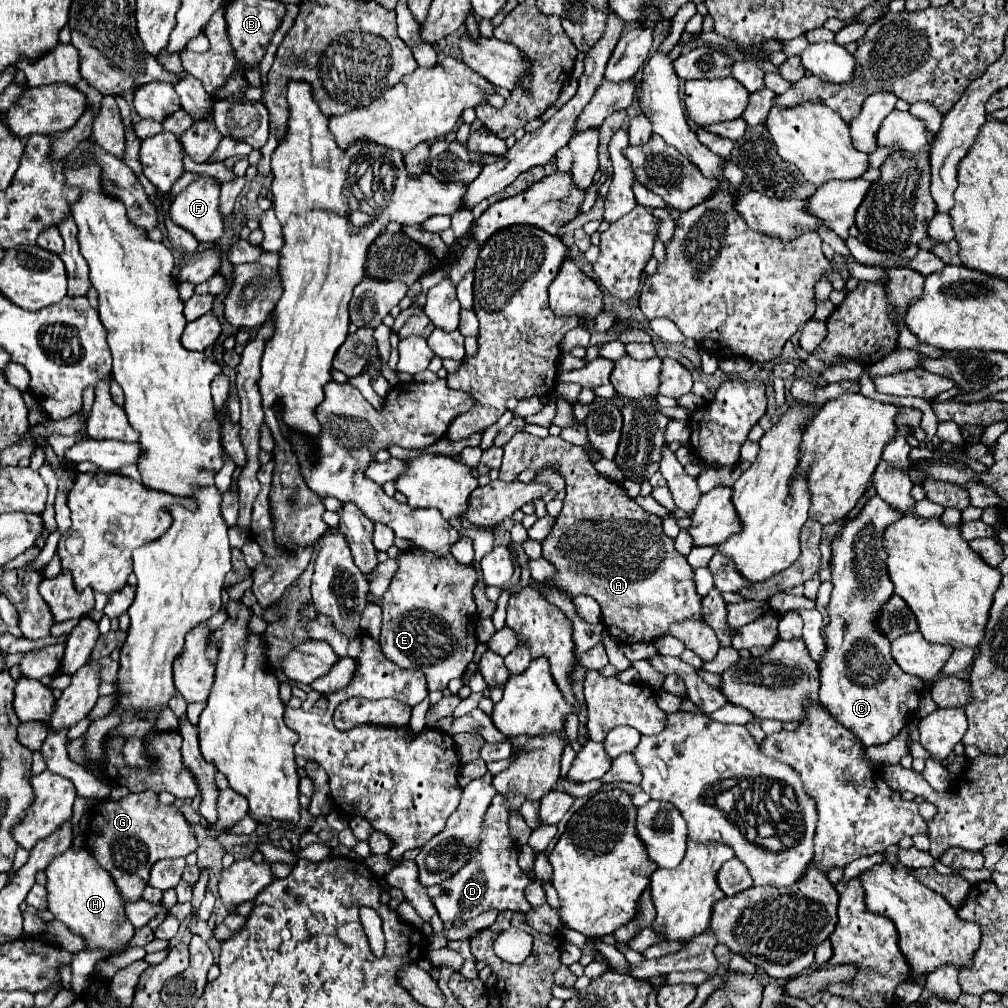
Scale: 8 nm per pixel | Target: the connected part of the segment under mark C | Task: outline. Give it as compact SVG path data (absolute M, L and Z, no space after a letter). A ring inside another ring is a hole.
M873 496L855 518L843 524L831 542L831 582L835 588L827 606L831 618L825 628L829 648L819 668L819 702L841 726L851 730L865 748L893 740L913 718L923 692L923 680L903 672L891 658L889 640L873 630L879 608L893 594L885 566L883 530L901 516L899 510L887 506L879 496Z

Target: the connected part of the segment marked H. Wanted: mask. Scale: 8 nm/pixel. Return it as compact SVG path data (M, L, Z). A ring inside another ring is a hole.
M69 848L63 854L55 856L47 870L47 894L49 894L49 912L67 924L75 934L83 936L89 950L105 948L111 952L121 952L127 948L135 928L127 922L123 914L123 898L115 890L109 874L95 862L95 858L85 848Z

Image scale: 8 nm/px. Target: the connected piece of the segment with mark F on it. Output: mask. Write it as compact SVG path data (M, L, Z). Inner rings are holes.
M199 174L171 204L171 220L195 234L199 242L215 242L223 234L219 186L215 178Z

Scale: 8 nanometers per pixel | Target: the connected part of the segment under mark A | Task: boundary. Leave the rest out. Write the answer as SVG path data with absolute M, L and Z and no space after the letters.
M519 432L505 444L503 450L505 450L505 456L499 472L499 480L503 482L515 480L527 468L535 472L553 468L565 480L567 496L563 500L563 510L555 518L555 524L549 536L541 540L543 558L549 560L557 570L557 574L547 580L549 586L557 588L569 598L575 598L581 594L595 598L595 602L601 606L603 626L613 638L617 638L623 644L625 644L623 636L627 640L633 640L633 644L651 642L659 636L665 636L671 622L683 622L689 618L701 620L701 596L695 592L693 570L691 566L687 566L687 558L675 550L673 540L663 534L661 520L645 512L641 506L637 506L625 494L621 484L603 478L593 468L587 454L579 446L573 446L561 440L559 436L537 438L527 432Z

